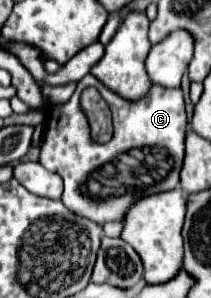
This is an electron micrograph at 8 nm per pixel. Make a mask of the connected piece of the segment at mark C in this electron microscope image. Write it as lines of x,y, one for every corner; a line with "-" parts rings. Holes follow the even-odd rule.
92,74
82,78
72,98
64,104
56,104
46,110
44,138
40,144
40,164
62,176
64,194
62,202
68,210
84,216
96,224
124,220
126,212
140,198
160,194
178,188
180,170
184,162
184,140
186,140
186,110
180,88
152,86
140,102
128,102
108,90
-
88,86
98,88
102,98
112,110
114,138
106,144
96,144
88,134
88,120
80,110
80,92
-
150,148
150,152
128,152
128,150

